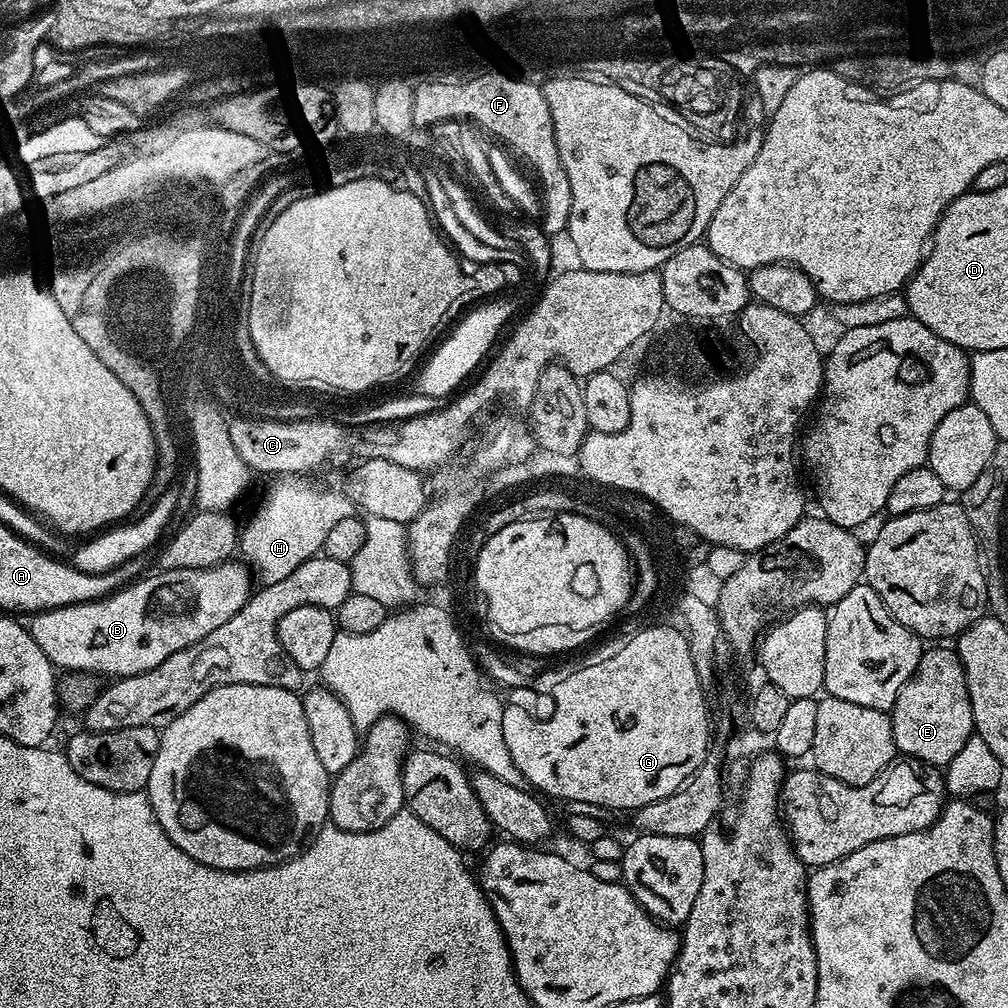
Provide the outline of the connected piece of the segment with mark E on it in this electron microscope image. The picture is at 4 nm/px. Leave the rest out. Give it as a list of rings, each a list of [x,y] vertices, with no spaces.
[[[932,646],[924,651],[914,674],[904,683],[890,710],[897,753],[933,766],[947,766],[954,754],[958,754],[958,750],[962,750],[962,746],[966,746],[966,742],[974,734],[971,700],[963,664],[956,650],[944,647],[948,646]]]

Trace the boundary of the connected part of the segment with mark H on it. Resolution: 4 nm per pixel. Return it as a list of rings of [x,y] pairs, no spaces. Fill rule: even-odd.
[[[304,478],[281,479],[277,483],[280,485],[265,498],[264,505],[257,510],[256,517],[245,528],[243,525],[242,531],[239,533],[239,555],[245,556],[241,557],[250,565],[255,579],[261,585],[282,582],[282,578],[286,578],[286,574],[298,570],[298,566],[302,566],[302,562],[306,562],[323,549],[326,534],[330,534],[331,528],[336,523],[342,522],[342,518],[350,518],[354,515],[352,500],[343,491],[327,492],[324,488],[315,488],[314,485],[307,484],[306,481],[307,479]]]

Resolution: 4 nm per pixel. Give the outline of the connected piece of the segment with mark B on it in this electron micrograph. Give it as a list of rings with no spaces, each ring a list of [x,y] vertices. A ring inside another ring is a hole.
[[[232,563],[212,568],[165,568],[157,571],[153,580],[140,580],[113,596],[37,612],[31,617],[32,637],[53,666],[69,673],[119,678],[154,670],[170,654],[206,638],[242,610],[254,591],[254,576],[247,563]]]

